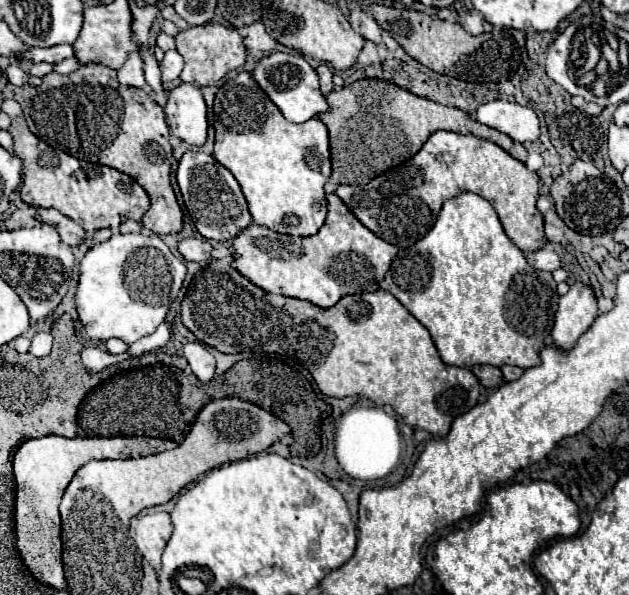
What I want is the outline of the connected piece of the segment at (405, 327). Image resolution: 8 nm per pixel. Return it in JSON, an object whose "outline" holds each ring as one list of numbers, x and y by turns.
{"outline":[[232,256,210,260,194,276,182,300,182,322,202,344,212,346,224,354,252,350,286,354,290,348,294,348,296,358,312,374,324,396,366,396,378,406,390,404,396,414,402,416,404,424,428,430,430,434,446,436,452,420,476,406,480,396,478,378,468,368,444,364,430,338,430,332,390,292,376,290,372,294,352,294,344,296,332,308,318,308,306,300,264,292,240,272,236,272,232,268,232,260]]}

